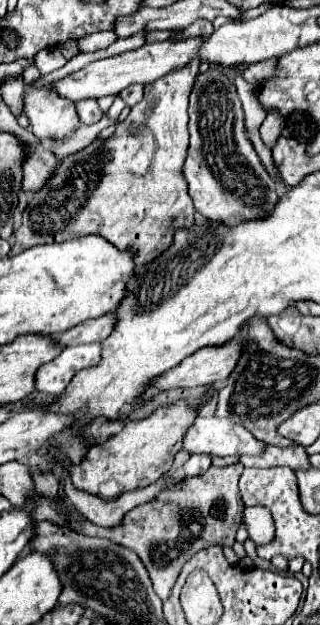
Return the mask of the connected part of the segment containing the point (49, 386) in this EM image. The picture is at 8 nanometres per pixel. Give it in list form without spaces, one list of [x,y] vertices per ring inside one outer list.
[[[99,343],[75,345],[75,347],[63,349],[53,361],[37,369],[35,389],[55,397],[61,395],[77,371],[99,363],[99,355],[101,355]]]

